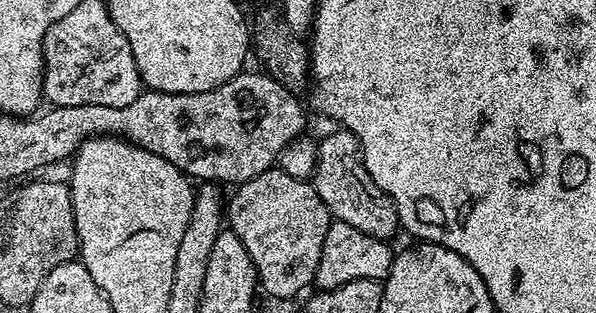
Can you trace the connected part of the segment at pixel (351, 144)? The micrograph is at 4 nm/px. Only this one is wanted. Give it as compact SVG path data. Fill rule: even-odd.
M343 129L332 130L336 131L330 132L316 144L318 161L310 180L312 188L318 193L318 197L322 197L335 222L354 225L354 229L362 229L362 233L375 239L391 240L391 235L401 230L394 201L382 189L378 189L370 173L366 173L364 158L354 133Z

